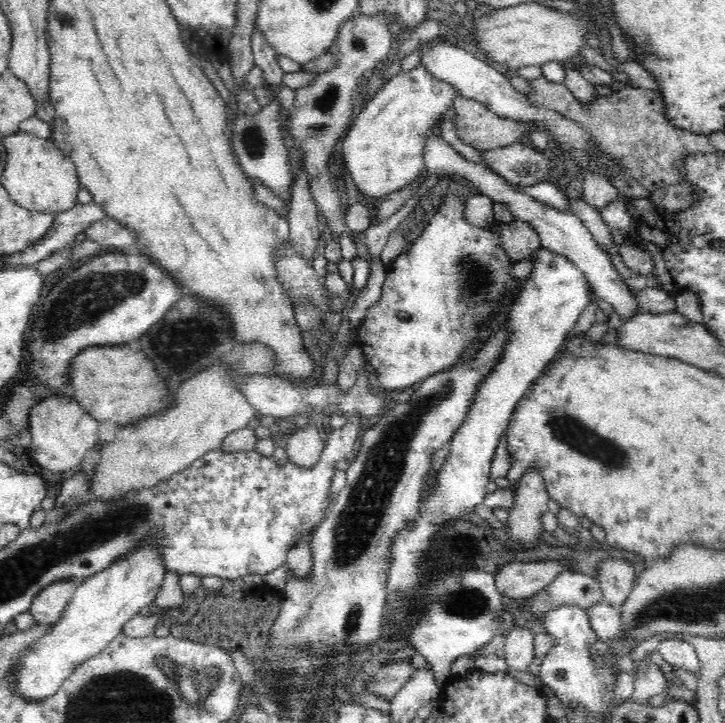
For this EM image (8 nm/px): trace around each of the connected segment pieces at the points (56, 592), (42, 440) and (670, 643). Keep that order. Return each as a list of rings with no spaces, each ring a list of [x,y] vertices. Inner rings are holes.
[[[60,579],[48,584],[31,602],[29,611],[36,623],[52,626],[56,624],[68,602],[74,596],[74,590],[80,582],[76,579]]]
[[[48,397],[42,400],[42,402],[38,402],[31,408],[29,428],[32,435],[30,456],[34,458],[35,469],[38,471],[46,469],[50,470],[50,472],[63,473],[68,472],[68,470],[72,471],[72,468],[80,467],[80,462],[84,460],[86,452],[90,448],[94,448],[96,443],[99,442],[98,426],[100,424],[72,397]]]
[[[667,636],[661,637],[656,649],[669,664],[690,671],[697,679],[701,677],[700,661],[696,657],[694,645],[680,637]]]

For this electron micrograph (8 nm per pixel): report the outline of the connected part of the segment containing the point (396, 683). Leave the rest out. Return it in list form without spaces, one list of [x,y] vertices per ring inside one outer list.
[[[405,658],[396,664],[383,665],[373,678],[371,685],[366,684],[366,691],[375,693],[390,702],[395,694],[410,680],[410,676],[416,672],[416,668]]]

